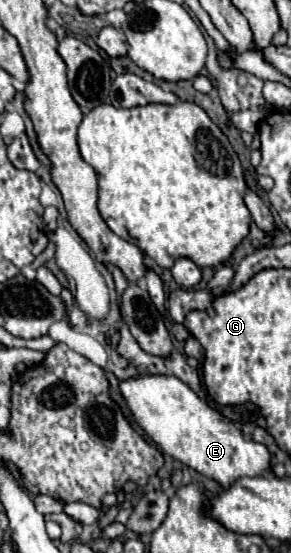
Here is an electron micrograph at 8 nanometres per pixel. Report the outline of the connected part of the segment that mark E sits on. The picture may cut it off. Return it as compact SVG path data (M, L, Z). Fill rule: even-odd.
M144 376L120 382L120 392L146 434L170 456L194 468L220 486L230 488L238 478L268 476L270 452L264 444L246 440L231 420L196 396L190 386L174 376Z

